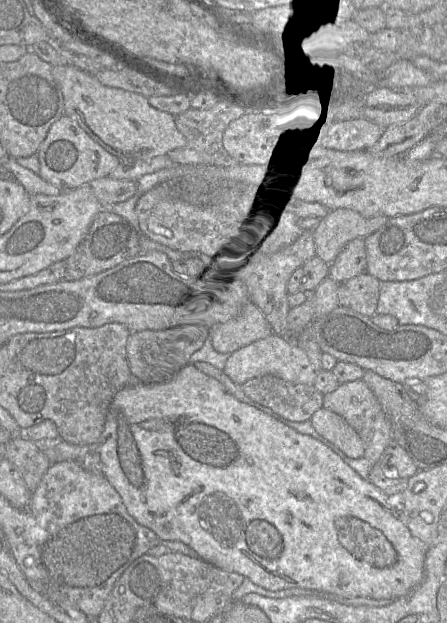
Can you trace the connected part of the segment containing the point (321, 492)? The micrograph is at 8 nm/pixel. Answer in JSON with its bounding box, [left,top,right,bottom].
[96,361,428,600]

